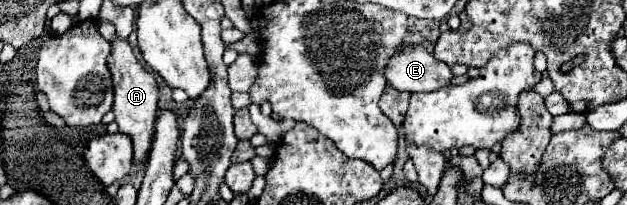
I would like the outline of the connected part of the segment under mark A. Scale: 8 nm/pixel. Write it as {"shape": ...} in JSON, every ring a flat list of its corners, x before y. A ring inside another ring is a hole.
{"shape":[[117,37,111,45,113,45,113,55,109,57,109,69,113,75,113,89,115,89,115,103,113,103,115,121,119,125,119,131,127,133,133,139,133,165,143,169,149,159,149,151,151,151,151,143,153,143,153,135,155,135,157,99,159,99,157,81,155,81,153,73,149,73,137,61,127,39]]}

